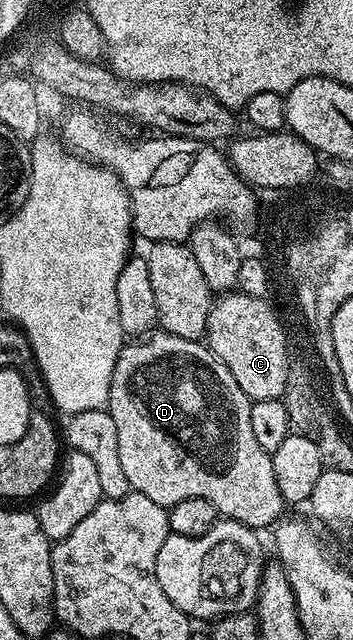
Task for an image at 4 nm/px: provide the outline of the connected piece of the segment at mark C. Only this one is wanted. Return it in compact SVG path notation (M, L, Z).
M231 290L219 295L210 305L208 314L208 326L204 343L224 366L228 366L228 371L232 373L232 378L248 394L248 398L255 400L282 400L286 395L284 382L287 381L286 352L282 352L282 332L279 332L277 323L274 322L274 315L268 311L270 304L266 298L260 296L246 296L241 290Z

